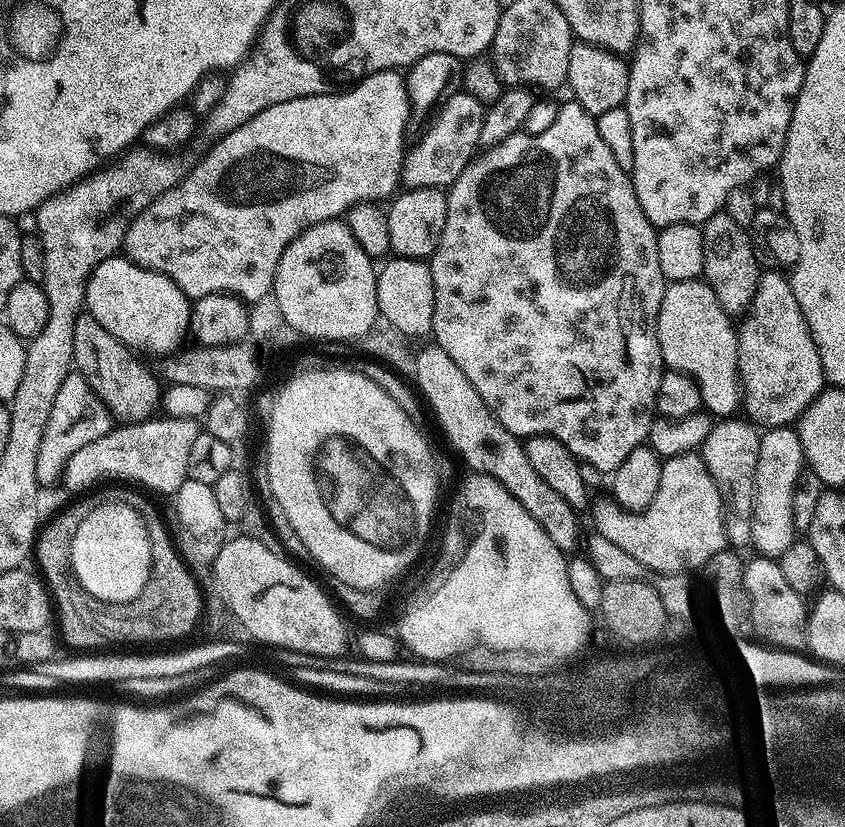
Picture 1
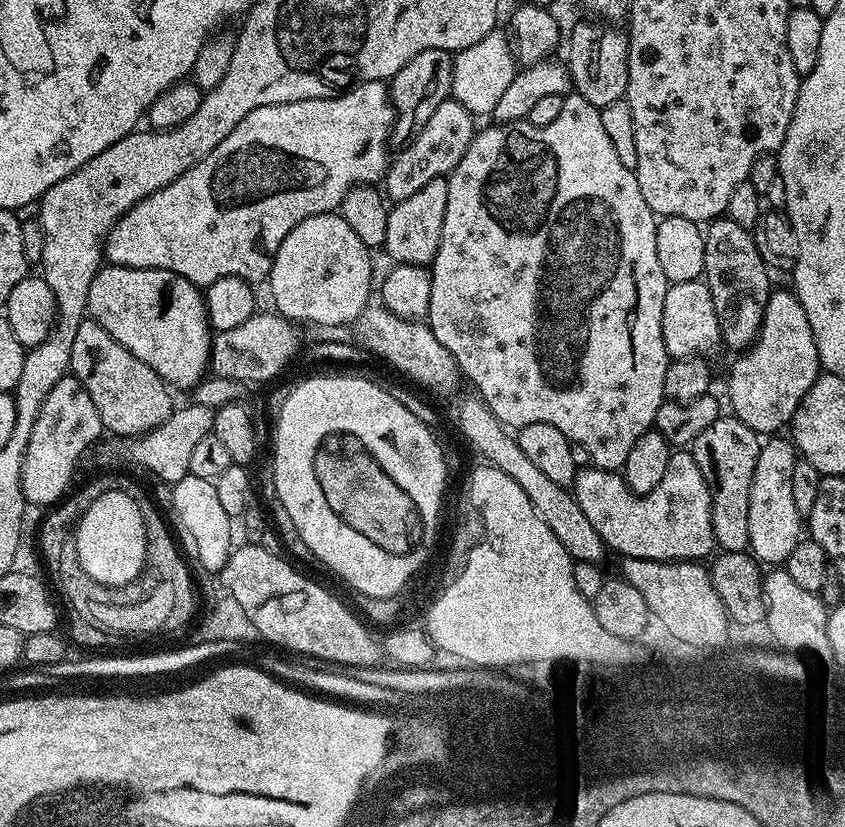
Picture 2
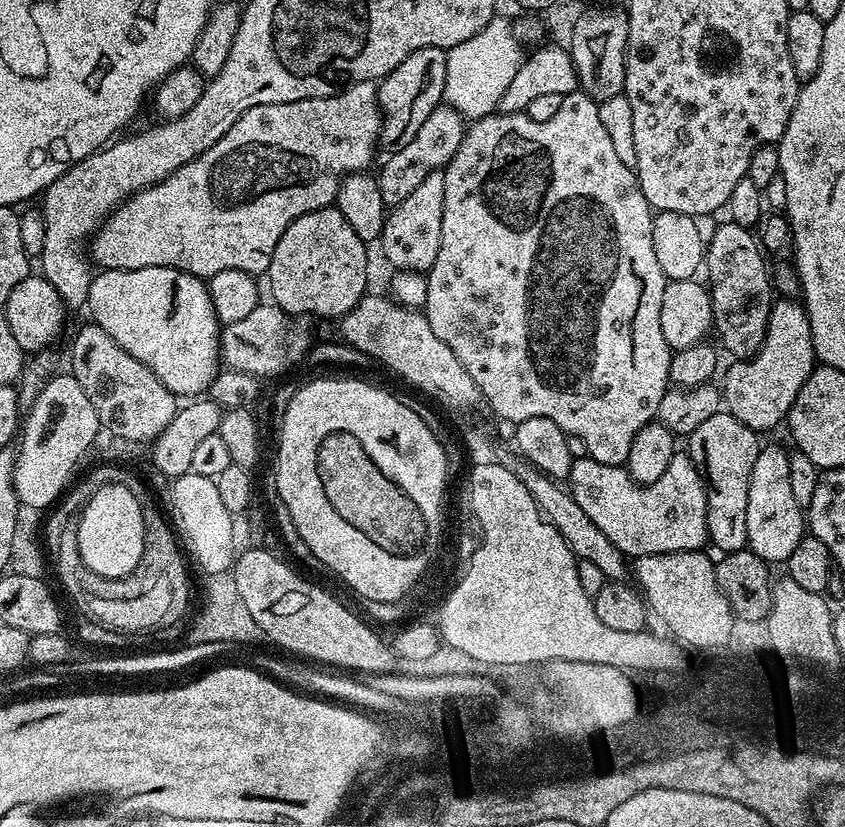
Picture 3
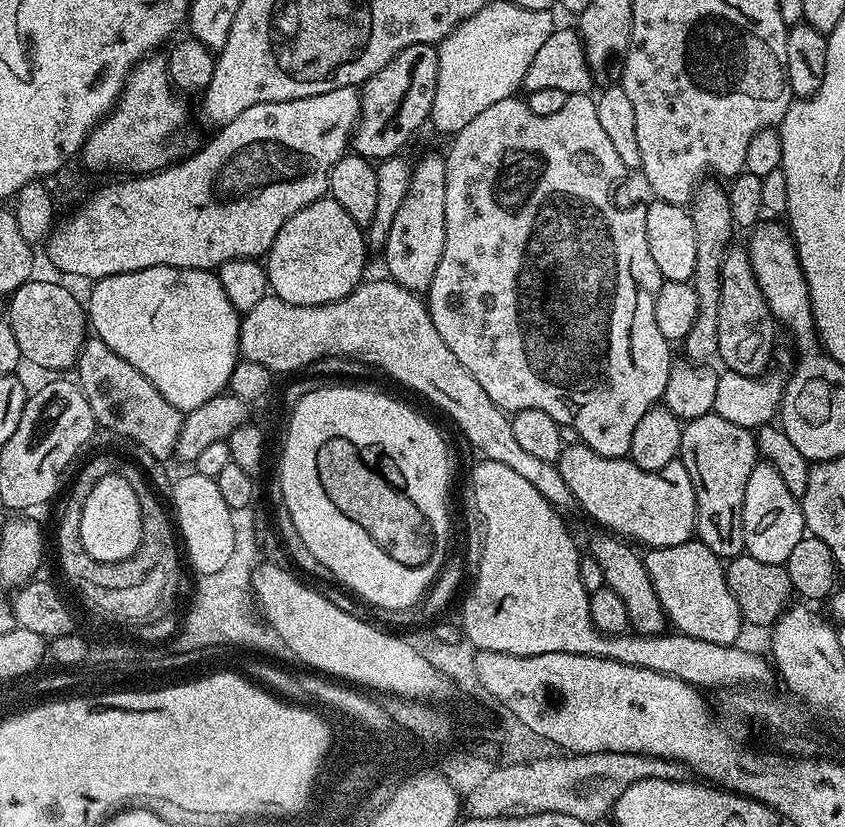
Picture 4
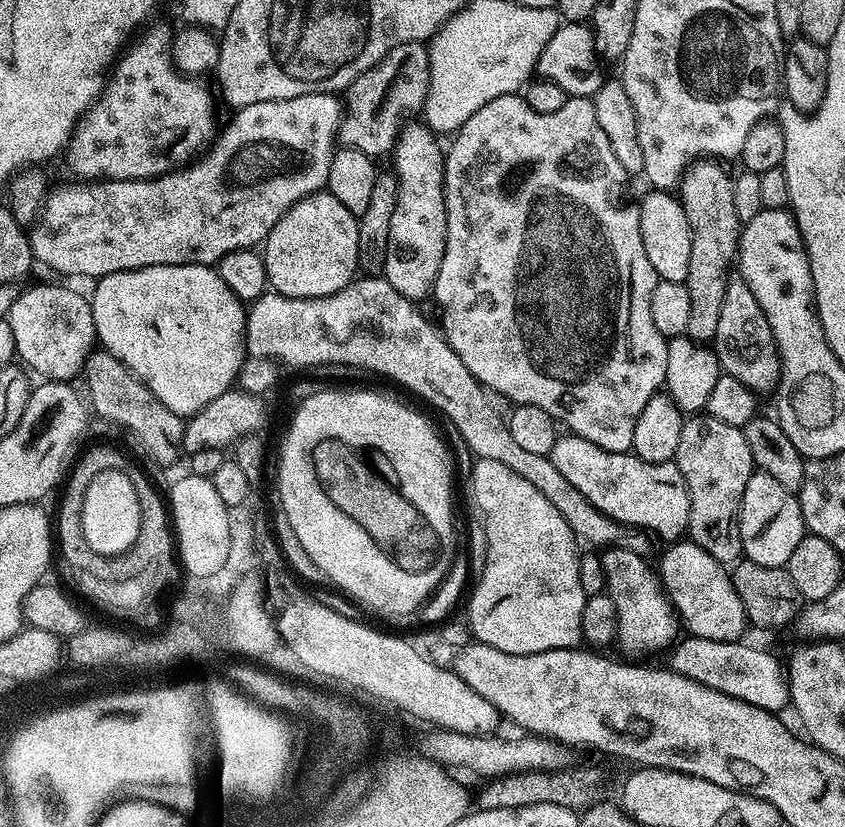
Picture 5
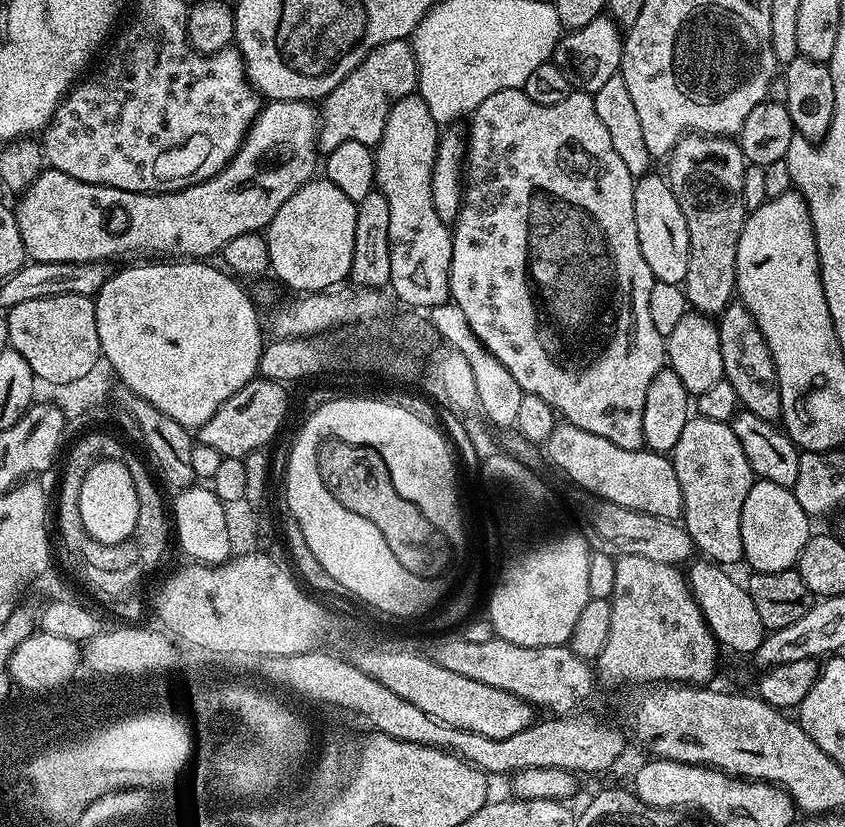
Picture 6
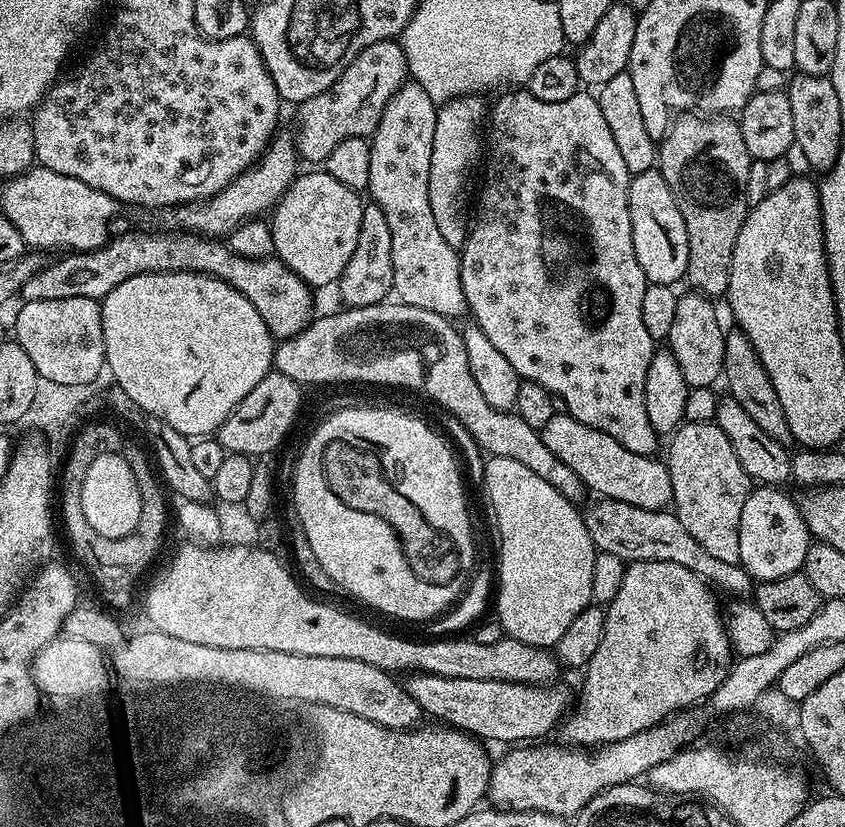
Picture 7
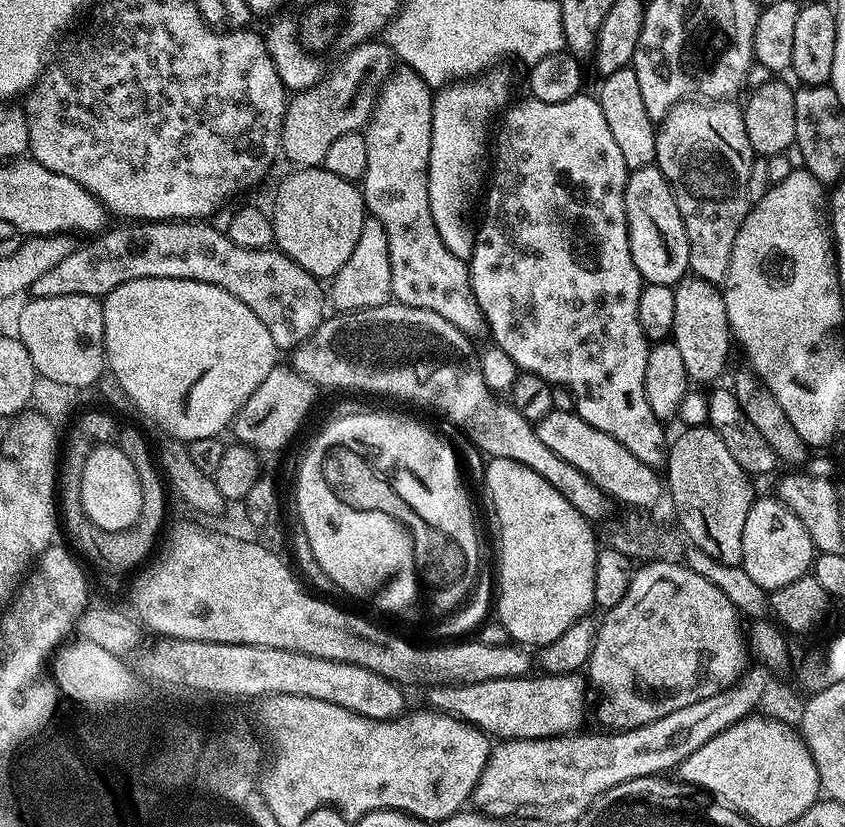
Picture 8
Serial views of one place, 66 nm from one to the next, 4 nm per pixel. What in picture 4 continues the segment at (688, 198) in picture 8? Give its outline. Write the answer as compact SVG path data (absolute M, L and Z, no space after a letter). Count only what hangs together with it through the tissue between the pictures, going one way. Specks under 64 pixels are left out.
M704 182L696 189L696 195L690 201L690 211L694 222L694 234L698 238L698 250L694 262L694 274L691 278L694 294L698 294L698 318L690 334L685 336L682 346L686 348L687 359L692 362L708 362L718 352L718 308L720 294L720 267L723 258L733 243L734 225L730 216L730 198L723 183Z

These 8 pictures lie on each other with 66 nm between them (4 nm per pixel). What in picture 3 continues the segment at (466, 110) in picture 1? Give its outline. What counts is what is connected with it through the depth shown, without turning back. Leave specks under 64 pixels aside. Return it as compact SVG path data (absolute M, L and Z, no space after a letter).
M441 106L435 108L422 122L418 134L414 134L414 139L406 146L395 149L392 156L378 171L380 189L385 205L395 206L406 202L407 196L423 182L427 176L437 170L443 170L448 167L448 163L458 154L458 146L462 146L462 138L466 131L466 121L464 117L459 116L453 108Z

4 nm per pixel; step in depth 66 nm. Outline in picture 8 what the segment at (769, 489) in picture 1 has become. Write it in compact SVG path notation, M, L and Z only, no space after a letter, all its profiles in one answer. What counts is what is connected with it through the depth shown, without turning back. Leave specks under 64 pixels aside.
M775 498L753 499L750 514L746 514L746 530L742 530L743 570L766 590L790 586L798 578L809 575L814 564L814 549L806 526L787 506Z

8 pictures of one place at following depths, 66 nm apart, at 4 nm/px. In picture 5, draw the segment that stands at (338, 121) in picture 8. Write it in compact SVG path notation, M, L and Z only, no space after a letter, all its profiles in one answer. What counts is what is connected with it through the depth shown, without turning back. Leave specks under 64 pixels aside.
M406 42L390 54L383 56L370 70L363 72L352 85L346 89L346 97L342 104L342 115L340 118L340 130L338 140L345 148L357 148L370 157L381 158L393 151L396 139L400 136L400 129L405 123L407 112L419 113L424 107L424 99L428 97L430 86L430 58L427 47L423 43L415 44Z

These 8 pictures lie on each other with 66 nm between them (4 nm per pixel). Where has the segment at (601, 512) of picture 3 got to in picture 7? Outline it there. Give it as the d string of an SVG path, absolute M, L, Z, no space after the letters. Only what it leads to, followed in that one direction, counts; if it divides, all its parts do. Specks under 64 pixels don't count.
M567 414L552 415L550 422L546 422L539 433L550 454L566 462L566 466L578 474L589 493L596 492L592 494L618 502L630 502L634 506L642 506L642 510L655 512L671 505L670 474L663 459L634 454L634 450L626 450L626 446L614 442L610 434L602 434L602 430L594 430Z

